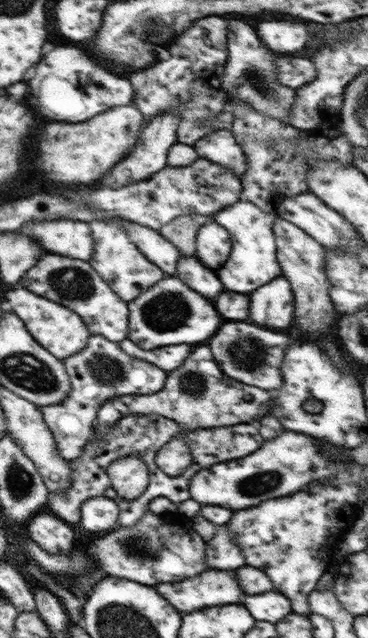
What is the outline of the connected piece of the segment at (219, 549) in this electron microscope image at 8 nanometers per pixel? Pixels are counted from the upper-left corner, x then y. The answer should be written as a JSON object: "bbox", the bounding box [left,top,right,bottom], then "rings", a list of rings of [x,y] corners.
{"bbox":[206,526,246,570],"rings":[[[220,526],[214,538],[206,544],[206,563],[208,569],[237,570],[246,565],[246,558],[238,548],[236,540],[228,534],[226,526]]]}

